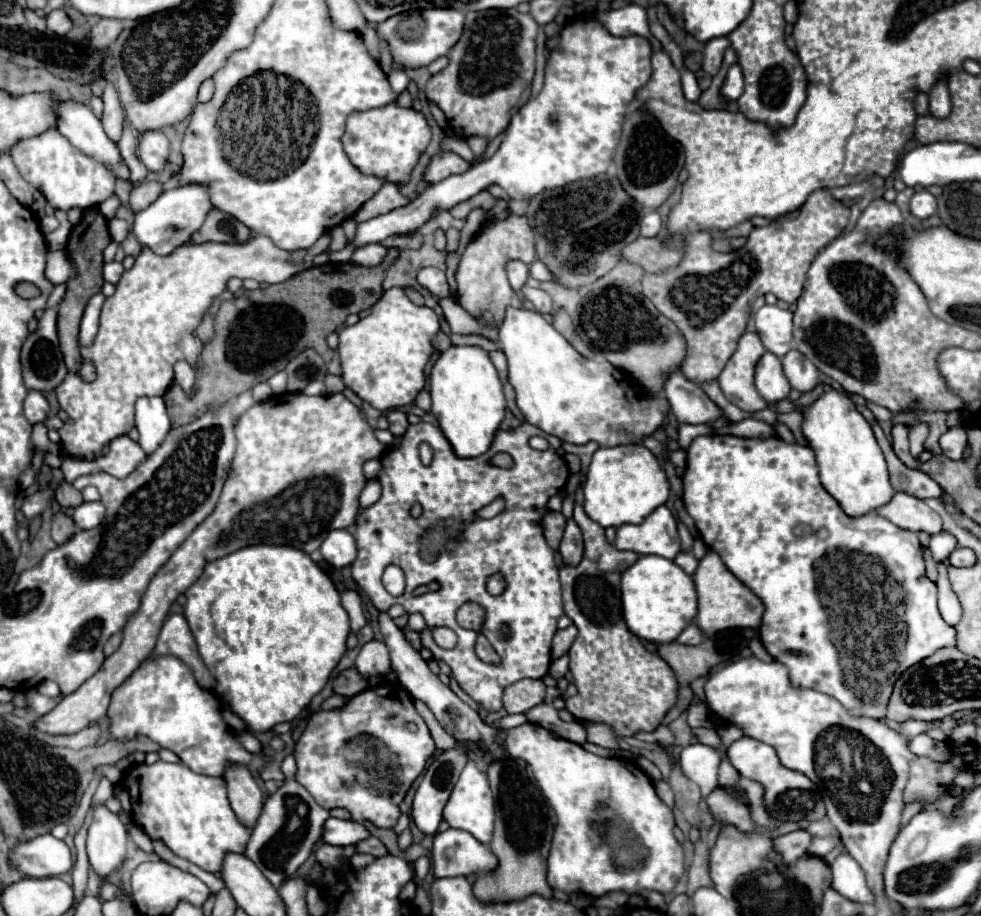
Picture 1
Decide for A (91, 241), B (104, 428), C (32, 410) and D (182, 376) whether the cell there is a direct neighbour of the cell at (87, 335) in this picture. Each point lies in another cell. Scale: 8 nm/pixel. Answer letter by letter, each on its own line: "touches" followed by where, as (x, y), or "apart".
A: touches (82, 316)
B: touches (98, 325)
C: apart
D: apart

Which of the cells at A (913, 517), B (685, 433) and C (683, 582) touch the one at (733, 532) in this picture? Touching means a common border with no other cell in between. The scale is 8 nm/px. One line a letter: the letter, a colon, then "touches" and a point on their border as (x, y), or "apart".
A: touches (895, 523)
B: touches (696, 437)
C: apart

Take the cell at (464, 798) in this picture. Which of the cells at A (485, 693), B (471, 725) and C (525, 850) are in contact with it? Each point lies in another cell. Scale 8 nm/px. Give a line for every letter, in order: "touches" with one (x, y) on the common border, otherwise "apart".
A: apart
B: apart
C: touches (493, 807)

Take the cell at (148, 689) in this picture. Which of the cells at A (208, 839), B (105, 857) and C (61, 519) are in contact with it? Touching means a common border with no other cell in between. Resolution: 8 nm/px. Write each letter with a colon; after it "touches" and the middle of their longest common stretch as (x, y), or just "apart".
A: touches (200, 773)
B: apart
C: apart

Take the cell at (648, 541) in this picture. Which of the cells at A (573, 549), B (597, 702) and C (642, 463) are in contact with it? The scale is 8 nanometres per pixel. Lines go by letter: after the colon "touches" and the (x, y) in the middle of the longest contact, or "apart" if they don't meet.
A: apart
B: touches (625, 550)
C: touches (644, 518)

